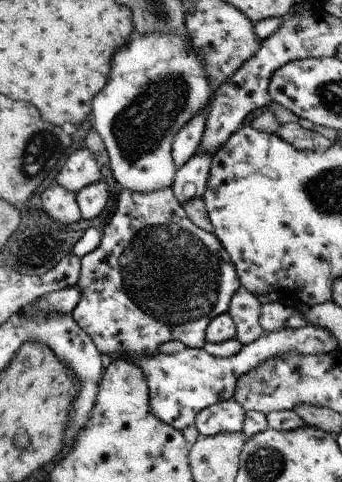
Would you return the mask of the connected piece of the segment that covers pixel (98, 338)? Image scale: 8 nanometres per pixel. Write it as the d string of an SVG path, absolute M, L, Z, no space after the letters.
M171 188L153 192L133 192L122 189L119 201L117 201L117 211L115 211L113 219L103 229L99 248L85 255L80 261L78 287L81 289L82 295L71 313L76 322L94 339L94 343L99 347L99 351L105 356L107 362L120 359L129 360L133 356L155 354L159 346L172 340L182 342L186 348L204 348L209 323L215 317L230 310L232 299L242 289L237 269L234 267L229 253L223 248L221 241L213 232L204 231L191 221L190 217L185 213L185 206L180 203Z

